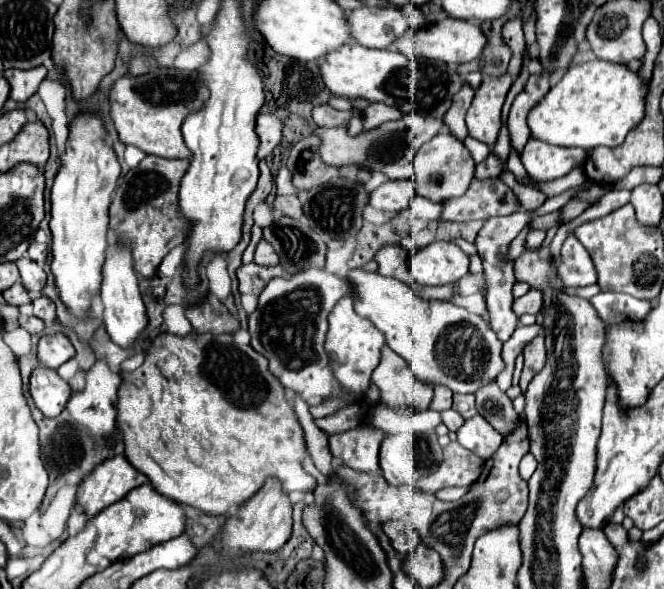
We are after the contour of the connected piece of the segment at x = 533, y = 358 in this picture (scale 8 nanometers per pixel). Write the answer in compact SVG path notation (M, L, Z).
M536 336L530 344L526 344L524 348L524 370L522 370L522 378L520 378L520 388L526 390L526 386L530 384L532 376L542 370L542 366L546 364L546 348L544 348L544 338Z

